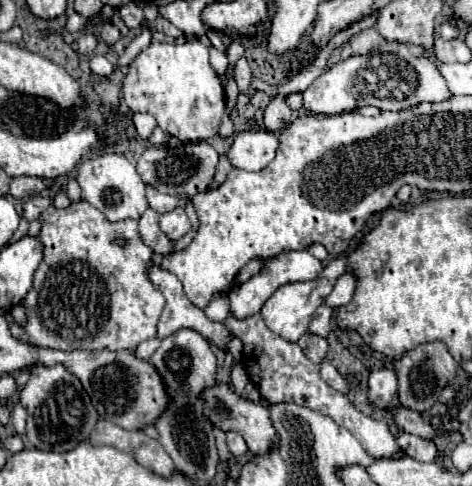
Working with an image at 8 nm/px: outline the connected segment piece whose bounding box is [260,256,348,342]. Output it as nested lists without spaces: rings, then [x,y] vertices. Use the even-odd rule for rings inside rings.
[[[338,256],[334,260],[330,260],[330,266],[326,266],[322,270],[322,274],[316,280],[308,280],[308,282],[292,282],[292,284],[284,284],[280,286],[262,306],[262,316],[266,320],[266,326],[270,326],[270,330],[274,330],[274,334],[286,338],[288,342],[298,342],[300,336],[308,330],[308,324],[314,316],[314,310],[324,304],[326,296],[332,292],[338,276],[342,276],[348,270],[348,260],[346,256]]]

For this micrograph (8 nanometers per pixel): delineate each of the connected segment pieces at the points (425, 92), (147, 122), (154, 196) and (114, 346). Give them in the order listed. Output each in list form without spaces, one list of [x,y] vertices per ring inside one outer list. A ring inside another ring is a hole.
[[[380,42],[368,54],[340,60],[328,72],[316,78],[310,88],[304,90],[304,108],[312,114],[342,114],[362,106],[398,112],[418,106],[420,102],[444,102],[450,96],[446,78],[438,74],[438,68],[430,56],[414,56],[410,54],[408,46],[400,42]]]
[[[134,114],[134,126],[140,138],[148,138],[156,128],[156,120],[150,114]]]
[[[146,186],[146,198],[148,198],[148,204],[150,204],[154,210],[158,210],[158,214],[172,212],[172,210],[178,206],[178,198],[176,198],[176,196],[160,194],[160,192],[154,190],[152,186]]]
[[[80,200],[64,210],[48,206],[42,212],[42,230],[38,234],[44,244],[44,260],[34,272],[34,284],[22,300],[26,308],[26,340],[40,348],[58,350],[134,350],[140,342],[156,336],[158,318],[164,310],[164,294],[150,282],[148,264],[154,256],[150,246],[138,234],[138,222],[132,218],[110,222],[98,208]],[[114,238],[126,238],[128,244],[116,246]]]

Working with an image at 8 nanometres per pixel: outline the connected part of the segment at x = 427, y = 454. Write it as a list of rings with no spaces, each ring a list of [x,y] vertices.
[[[402,432],[396,442],[406,452],[406,456],[410,456],[410,458],[414,458],[418,462],[434,462],[436,456],[438,456],[438,450],[436,450],[434,442],[418,438],[414,434]]]

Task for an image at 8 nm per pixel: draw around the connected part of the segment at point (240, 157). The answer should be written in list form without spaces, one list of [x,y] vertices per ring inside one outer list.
[[[262,128],[244,130],[236,134],[228,150],[228,156],[230,156],[232,166],[258,172],[274,160],[278,152],[278,144],[280,144],[280,138],[274,132],[268,132]]]

